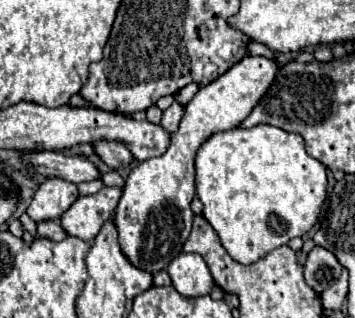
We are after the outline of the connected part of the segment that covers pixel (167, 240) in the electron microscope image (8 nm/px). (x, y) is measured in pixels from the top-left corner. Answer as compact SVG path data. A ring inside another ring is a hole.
M244 56L244 60L236 62L228 72L196 92L186 106L178 132L172 134L168 150L158 158L140 162L130 172L114 212L114 224L118 230L120 248L132 266L156 274L182 252L194 218L190 202L196 196L194 158L198 148L212 134L240 126L240 122L248 118L252 108L270 88L278 68L278 60L274 58Z

